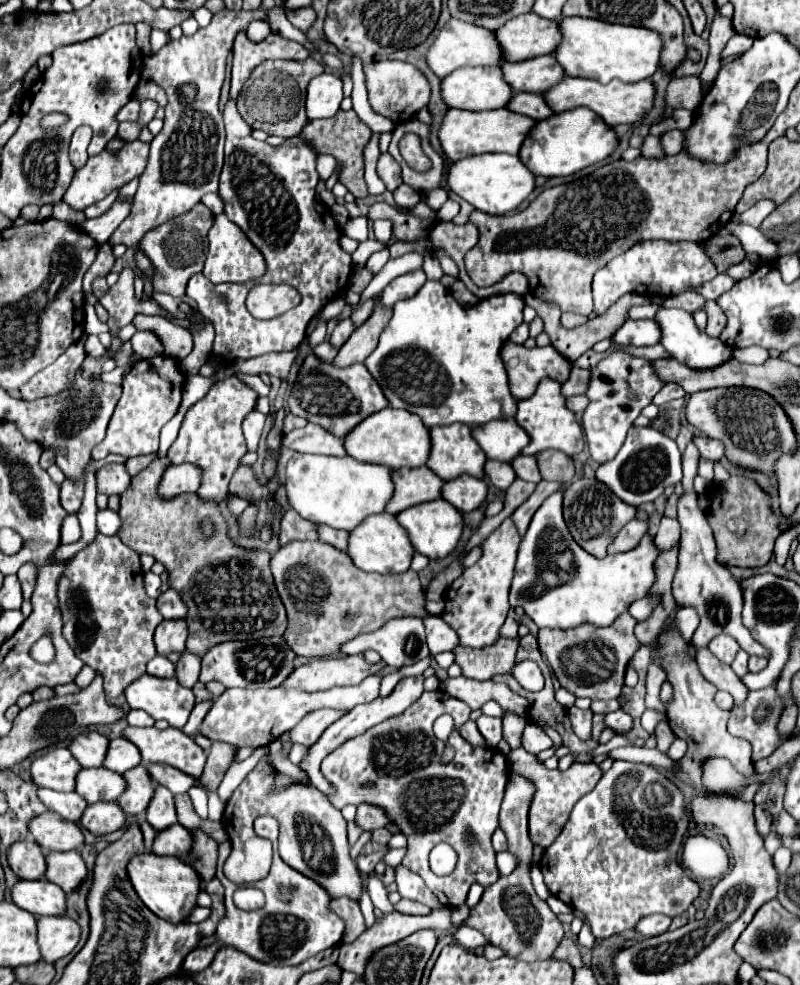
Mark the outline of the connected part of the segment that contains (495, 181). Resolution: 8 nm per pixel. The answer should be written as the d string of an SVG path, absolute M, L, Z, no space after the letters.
M484 153L452 163L446 183L450 191L468 201L474 209L490 215L506 215L518 209L518 205L534 191L534 175L522 165L520 157L504 153Z

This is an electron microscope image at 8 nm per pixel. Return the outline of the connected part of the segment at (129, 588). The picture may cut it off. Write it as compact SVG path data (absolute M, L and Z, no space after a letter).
M96 535L96 539L80 549L64 567L64 575L58 583L58 605L64 619L62 635L74 649L74 653L92 669L100 671L104 677L106 695L118 697L124 693L132 679L138 679L146 673L146 663L156 657L156 647L152 641L154 629L160 625L162 615L156 609L156 601L150 599L144 591L144 571L140 565L140 555L130 549L120 537Z

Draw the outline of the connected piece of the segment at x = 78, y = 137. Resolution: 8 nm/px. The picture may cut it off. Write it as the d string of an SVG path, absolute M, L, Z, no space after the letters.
M78 127L74 131L72 143L70 143L70 159L74 163L74 167L82 167L88 161L88 143L92 139L92 129L90 127Z

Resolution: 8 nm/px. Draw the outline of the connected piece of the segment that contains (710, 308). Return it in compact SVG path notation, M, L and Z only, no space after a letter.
M714 301L706 303L706 315L708 315L706 333L712 337L720 337L720 331L724 329L724 323L726 323L726 315L720 311L720 307Z

